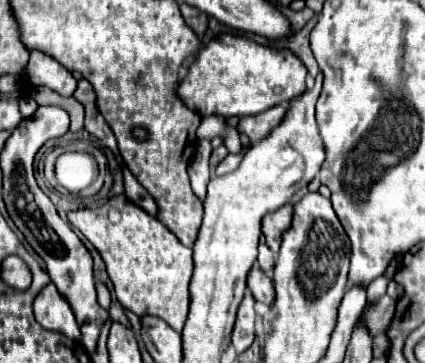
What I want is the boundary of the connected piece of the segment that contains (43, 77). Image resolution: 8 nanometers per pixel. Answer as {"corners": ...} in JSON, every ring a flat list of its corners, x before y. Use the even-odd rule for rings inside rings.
{"corners":[[40,50,30,52,30,60,22,70,22,78,32,86,48,86,60,96,72,96,76,90,74,76,54,58,50,58]]}

